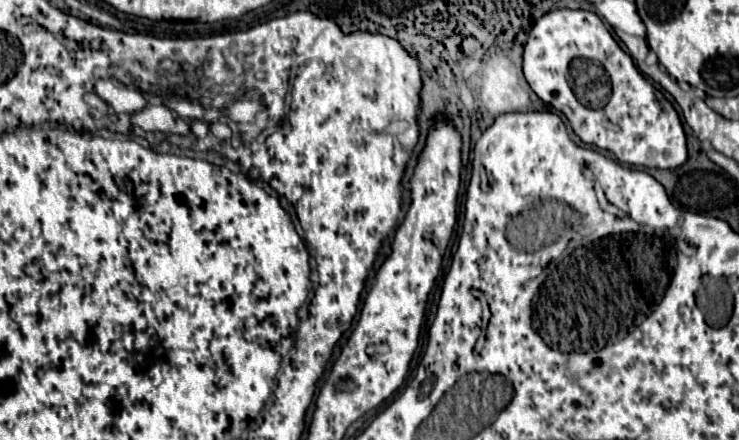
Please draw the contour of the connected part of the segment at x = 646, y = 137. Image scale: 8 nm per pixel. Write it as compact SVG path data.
M558 9L558 11L550 11L542 19L538 19L530 31L530 37L528 37L528 43L524 49L524 77L526 77L528 85L532 87L532 91L544 103L552 105L554 109L558 109L566 115L566 119L572 123L574 133L584 143L612 151L622 163L656 167L656 169L676 169L686 161L686 157L688 157L686 135L684 135L678 113L676 113L676 117L662 117L662 107L656 99L654 85L638 71L632 57L622 51L622 47L614 41L614 37L610 35L610 31L604 27L602 19L596 13Z

